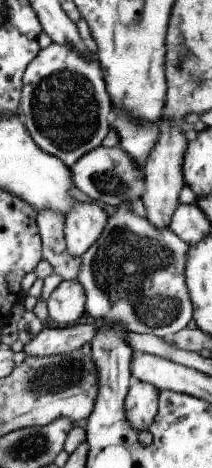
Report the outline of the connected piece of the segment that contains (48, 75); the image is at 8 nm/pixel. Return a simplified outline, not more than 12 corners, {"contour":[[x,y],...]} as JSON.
{"contour":[[51,42],[16,115],[71,167],[100,146],[110,102],[96,57]]}

